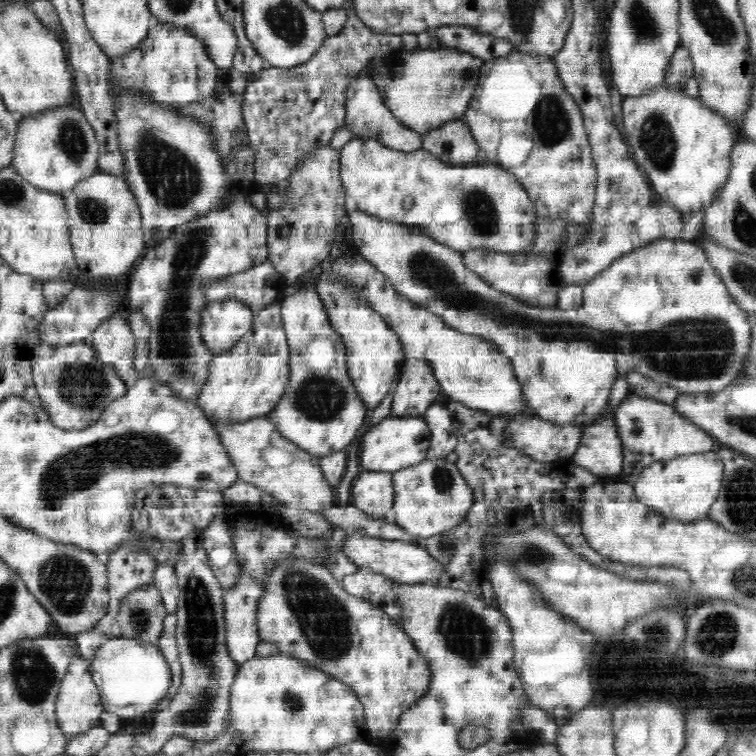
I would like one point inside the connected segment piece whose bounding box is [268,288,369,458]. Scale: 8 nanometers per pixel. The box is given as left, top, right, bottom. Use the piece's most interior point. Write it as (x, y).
(320, 411)

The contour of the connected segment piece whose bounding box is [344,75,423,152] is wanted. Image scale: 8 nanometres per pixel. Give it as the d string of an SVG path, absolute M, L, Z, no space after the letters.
M357 76L348 87L346 100L346 118L344 127L348 127L354 136L363 139L372 138L380 141L384 146L404 152L422 149L420 133L404 127L390 112L385 104L384 96L377 87L373 76Z

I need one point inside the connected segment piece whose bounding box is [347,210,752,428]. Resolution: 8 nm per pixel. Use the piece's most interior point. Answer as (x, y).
(662, 310)

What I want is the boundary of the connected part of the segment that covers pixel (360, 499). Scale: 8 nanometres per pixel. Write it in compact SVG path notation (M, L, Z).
M362 471L351 486L353 505L374 518L390 517L395 492L392 472Z

